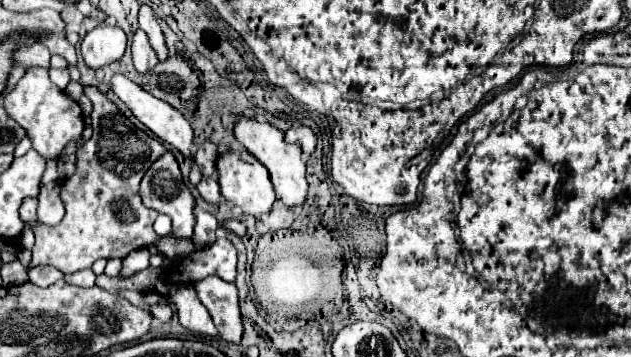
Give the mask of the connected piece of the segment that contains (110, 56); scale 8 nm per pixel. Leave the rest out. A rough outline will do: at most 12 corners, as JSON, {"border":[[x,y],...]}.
{"border":[[101,24],[85,34],[81,56],[93,70],[123,58],[127,36]]}

